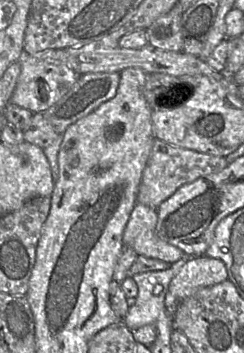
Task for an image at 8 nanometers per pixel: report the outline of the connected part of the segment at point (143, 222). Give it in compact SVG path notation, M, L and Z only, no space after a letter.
M137 202L123 232L124 246L131 247L139 256L170 264L188 257L182 250L158 237L157 218L157 209Z

